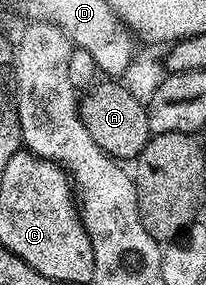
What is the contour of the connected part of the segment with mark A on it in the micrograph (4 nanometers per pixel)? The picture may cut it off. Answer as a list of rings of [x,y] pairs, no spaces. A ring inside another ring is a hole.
[[[107,83],[111,84],[97,84],[82,100],[80,97],[81,125],[104,152],[121,162],[132,161],[150,138],[149,113],[146,105],[133,97],[120,83]]]

